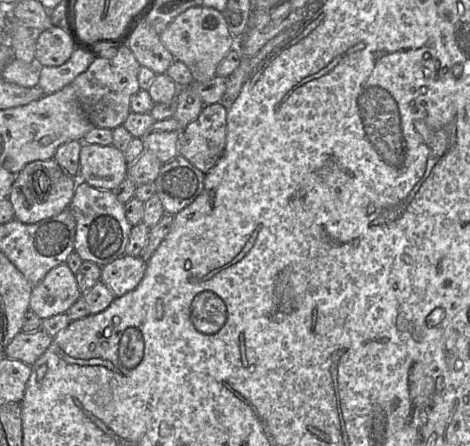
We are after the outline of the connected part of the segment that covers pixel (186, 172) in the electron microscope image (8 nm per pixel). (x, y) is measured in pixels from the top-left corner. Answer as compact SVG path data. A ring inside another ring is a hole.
M180 154L164 163L154 181L164 212L173 216L200 195L204 176L203 172Z

